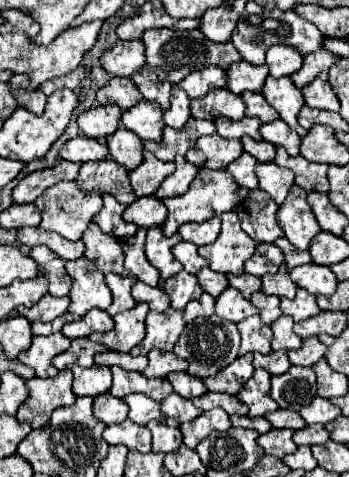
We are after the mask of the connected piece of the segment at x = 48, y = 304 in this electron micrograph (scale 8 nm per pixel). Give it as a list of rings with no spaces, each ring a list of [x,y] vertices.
[[[46,294],[32,308],[18,306],[18,314],[22,314],[24,318],[28,318],[30,322],[36,322],[36,320],[40,320],[40,322],[52,322],[54,318],[66,314],[68,306],[70,306],[70,298],[68,296],[64,296],[64,298],[52,298],[50,294]]]

